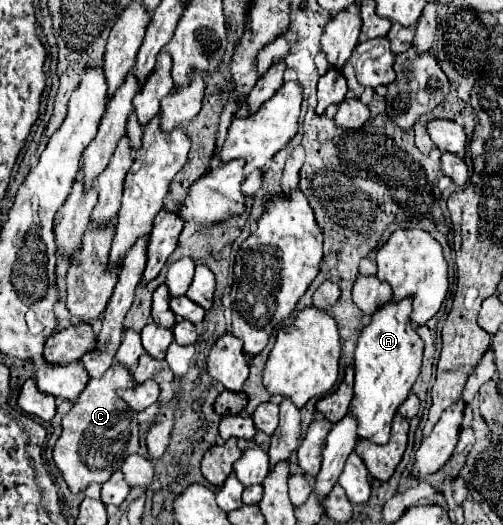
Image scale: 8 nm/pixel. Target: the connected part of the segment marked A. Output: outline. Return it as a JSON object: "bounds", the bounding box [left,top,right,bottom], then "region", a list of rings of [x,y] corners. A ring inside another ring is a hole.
{"bounds":[351,296,423,444],"region":[[[411,296],[383,304],[371,322],[361,330],[355,350],[355,396],[351,410],[359,422],[359,438],[375,444],[387,444],[391,432],[391,420],[403,400],[409,396],[413,384],[421,374],[423,340],[411,324]]]}

